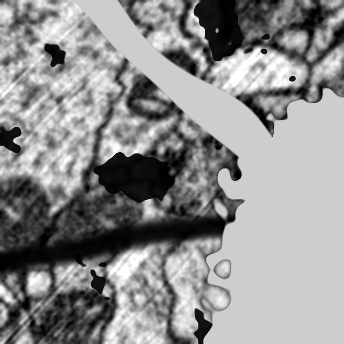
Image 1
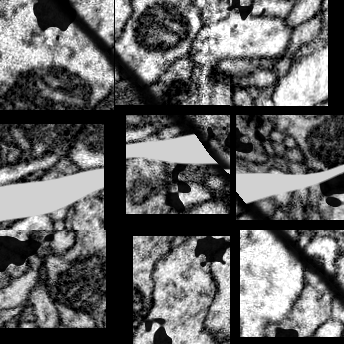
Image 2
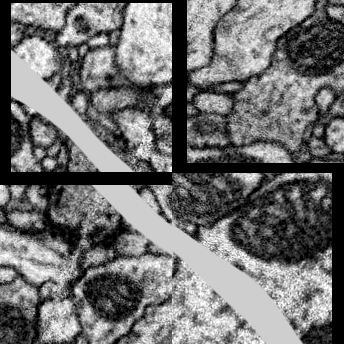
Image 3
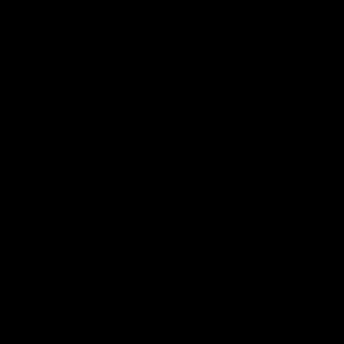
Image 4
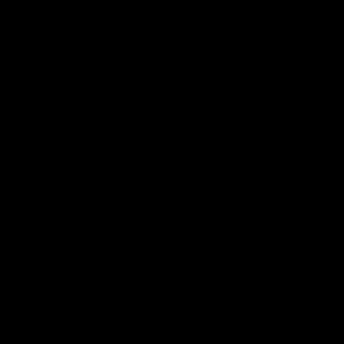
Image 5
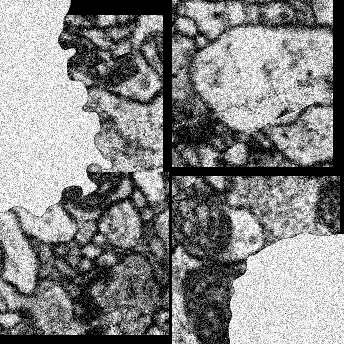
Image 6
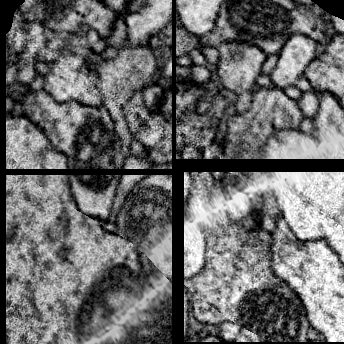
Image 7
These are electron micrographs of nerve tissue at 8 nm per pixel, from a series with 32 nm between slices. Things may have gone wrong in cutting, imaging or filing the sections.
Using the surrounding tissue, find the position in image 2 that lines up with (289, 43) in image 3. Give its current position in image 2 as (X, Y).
(141, 305)

